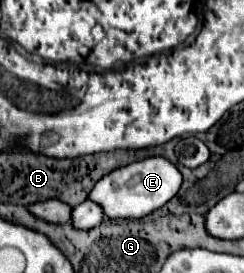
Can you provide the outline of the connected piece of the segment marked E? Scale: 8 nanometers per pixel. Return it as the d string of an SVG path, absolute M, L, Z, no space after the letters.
M147 157L101 177L87 199L97 203L107 219L141 219L151 211L163 207L173 195L177 195L179 187L181 173L175 165L171 165L163 157Z

